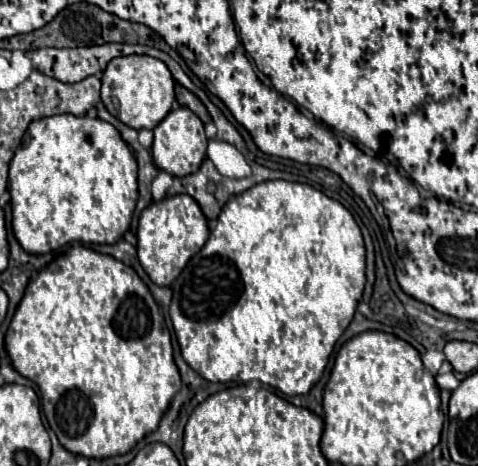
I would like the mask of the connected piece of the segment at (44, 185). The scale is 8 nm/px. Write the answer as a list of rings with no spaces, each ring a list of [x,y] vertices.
[[[54,115],[32,121],[10,163],[12,231],[28,253],[48,253],[70,241],[114,243],[130,227],[138,199],[137,178],[137,161],[114,125],[86,115]]]

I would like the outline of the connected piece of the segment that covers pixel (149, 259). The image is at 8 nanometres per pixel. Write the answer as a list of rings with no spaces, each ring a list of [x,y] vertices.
[[[174,195],[174,197],[164,197],[162,201],[154,201],[142,211],[138,223],[136,237],[138,237],[140,265],[156,285],[168,287],[186,267],[190,257],[204,247],[208,235],[210,229],[206,217],[200,211],[196,199],[192,199],[190,195]]]

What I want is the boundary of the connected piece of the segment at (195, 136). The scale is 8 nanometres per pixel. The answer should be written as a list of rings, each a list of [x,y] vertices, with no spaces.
[[[188,107],[172,109],[164,121],[160,121],[154,129],[154,145],[152,145],[152,157],[158,169],[174,175],[174,177],[186,177],[190,173],[196,173],[200,163],[206,157],[206,133],[202,121],[188,111]]]

